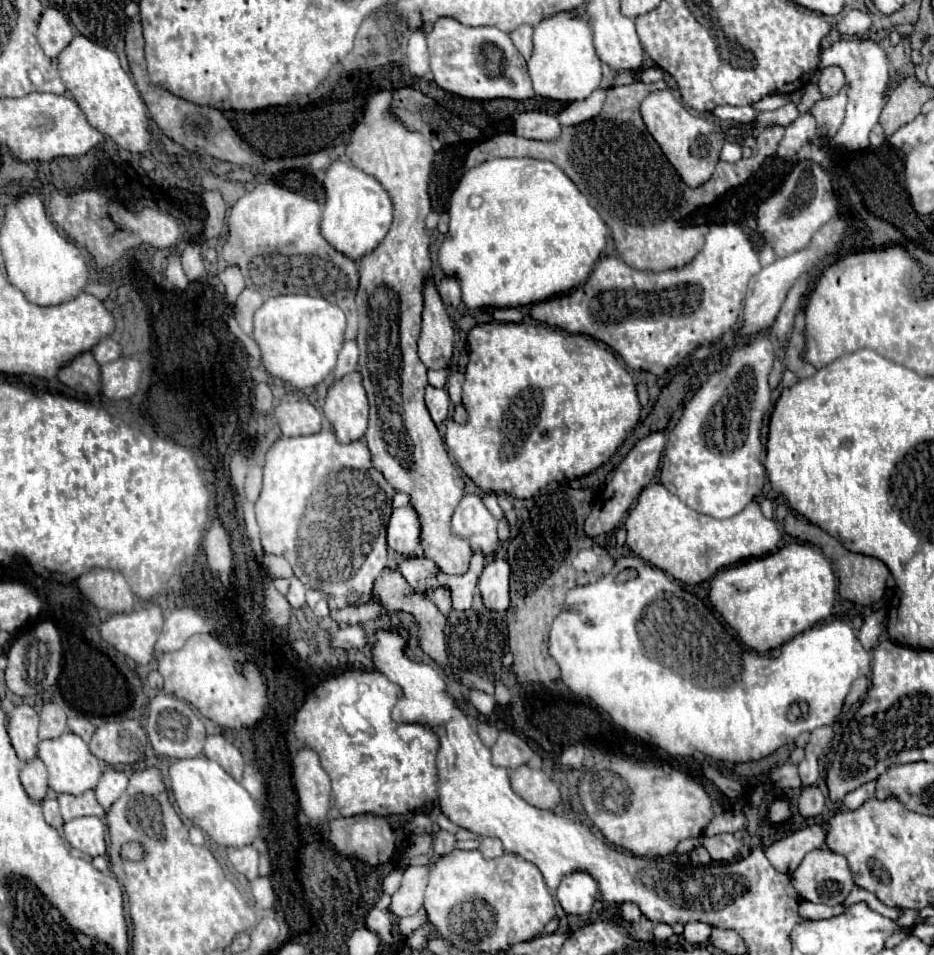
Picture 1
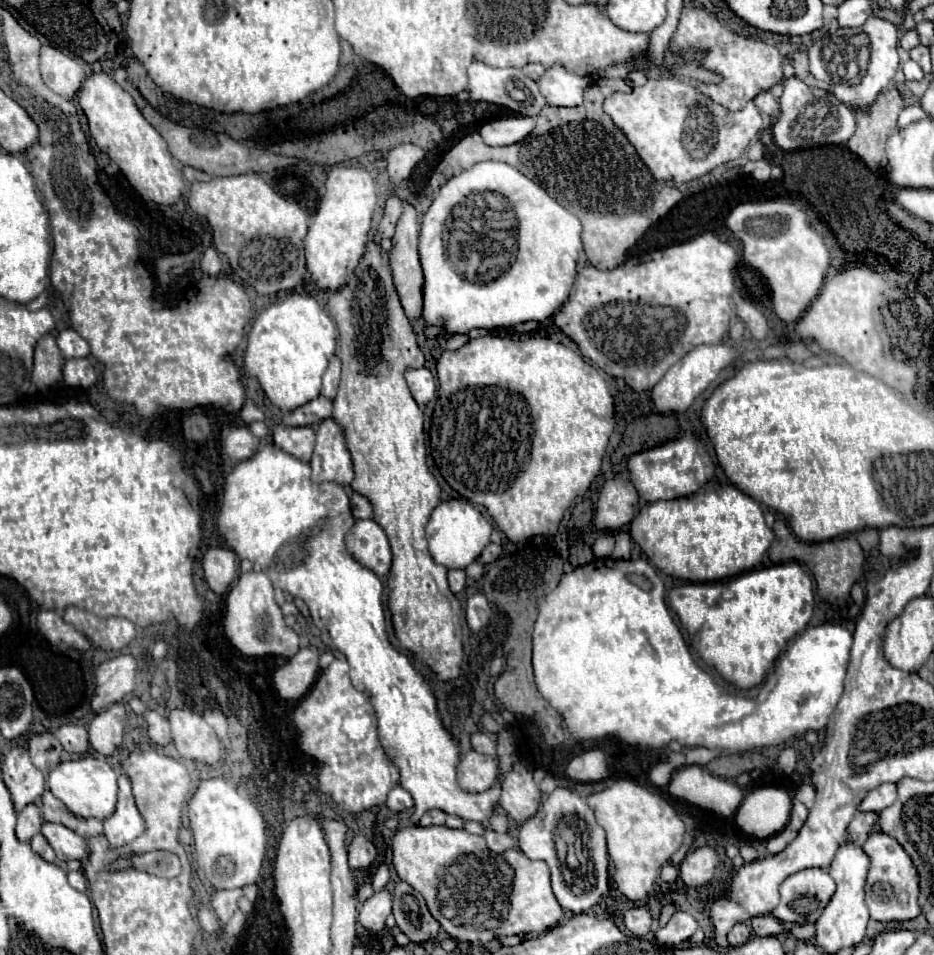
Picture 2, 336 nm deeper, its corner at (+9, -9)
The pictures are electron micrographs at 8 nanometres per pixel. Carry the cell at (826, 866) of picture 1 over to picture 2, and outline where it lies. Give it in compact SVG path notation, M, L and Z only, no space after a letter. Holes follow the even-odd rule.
M821 868L791 874L779 888L781 902L773 916L791 924L815 924L835 892L833 878Z

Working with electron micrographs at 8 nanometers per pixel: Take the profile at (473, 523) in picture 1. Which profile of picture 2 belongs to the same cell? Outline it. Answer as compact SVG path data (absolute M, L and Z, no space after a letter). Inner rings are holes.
M443 500L439 506L431 512L431 518L427 522L427 546L437 564L443 564L447 568L467 568L481 550L491 542L491 522L467 500Z

